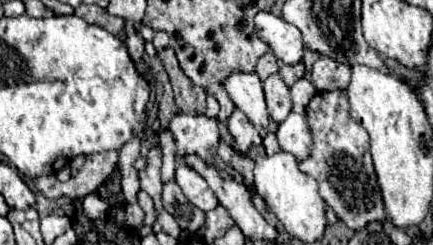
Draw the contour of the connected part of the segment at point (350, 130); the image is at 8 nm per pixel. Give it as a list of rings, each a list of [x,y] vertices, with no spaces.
[[[346,91],[316,93],[306,107],[308,125],[312,131],[312,151],[300,161],[300,171],[314,177],[320,185],[320,195],[328,207],[336,211],[340,221],[352,229],[364,229],[372,221],[386,219],[380,187],[370,157],[368,133],[350,117]]]

